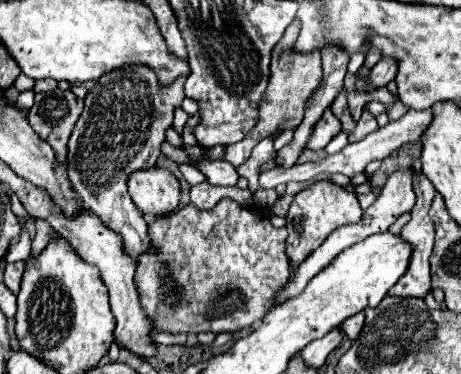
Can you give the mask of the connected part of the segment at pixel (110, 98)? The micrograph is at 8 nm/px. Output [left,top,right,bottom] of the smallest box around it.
[67,63,187,263]

